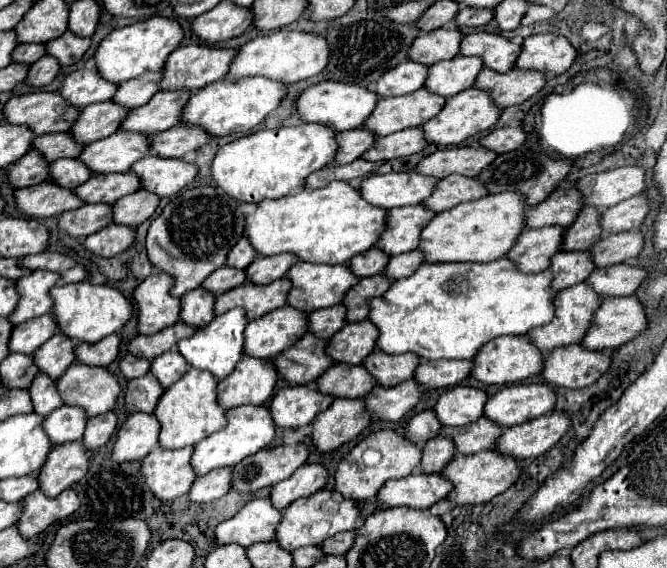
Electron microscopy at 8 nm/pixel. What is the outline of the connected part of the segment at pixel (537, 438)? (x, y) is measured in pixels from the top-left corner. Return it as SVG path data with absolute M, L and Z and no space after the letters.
M544 414L530 422L502 430L494 450L498 454L506 454L518 462L524 462L548 452L564 436L568 426L570 420L566 414Z

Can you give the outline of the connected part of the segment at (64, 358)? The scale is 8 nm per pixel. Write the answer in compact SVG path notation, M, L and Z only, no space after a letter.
M54 334L32 354L32 358L42 374L56 380L74 362L74 342L62 334Z

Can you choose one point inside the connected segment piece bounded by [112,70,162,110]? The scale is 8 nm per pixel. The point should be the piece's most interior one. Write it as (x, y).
(136, 92)

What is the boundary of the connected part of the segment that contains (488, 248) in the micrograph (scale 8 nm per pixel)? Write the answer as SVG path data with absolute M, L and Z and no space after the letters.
M516 192L488 194L480 200L458 204L450 210L438 212L422 230L418 250L424 254L424 262L492 262L502 258L512 246L516 236L524 228L524 212L528 206Z

